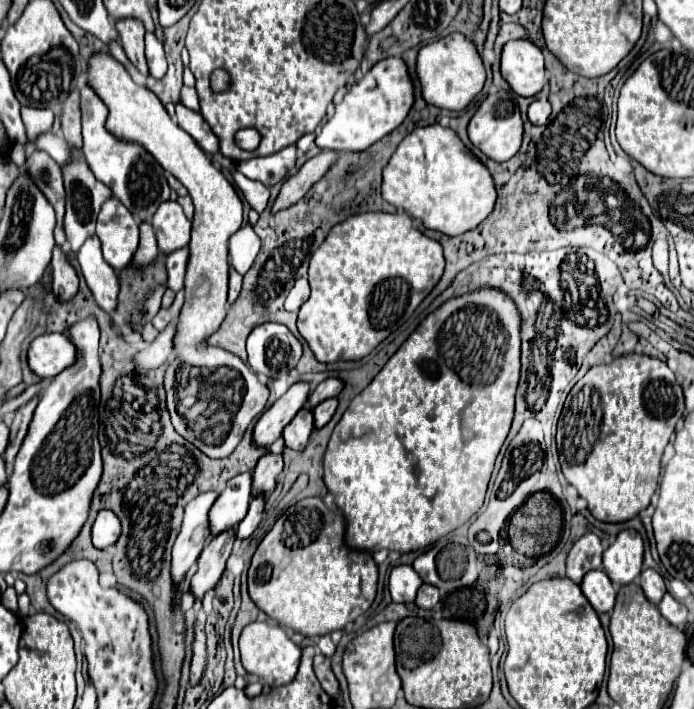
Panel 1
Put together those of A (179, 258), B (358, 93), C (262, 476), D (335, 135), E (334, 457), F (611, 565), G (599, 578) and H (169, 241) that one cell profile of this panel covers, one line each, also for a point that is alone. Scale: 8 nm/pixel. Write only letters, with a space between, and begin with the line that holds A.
A
B D
C
E
F
G
H

